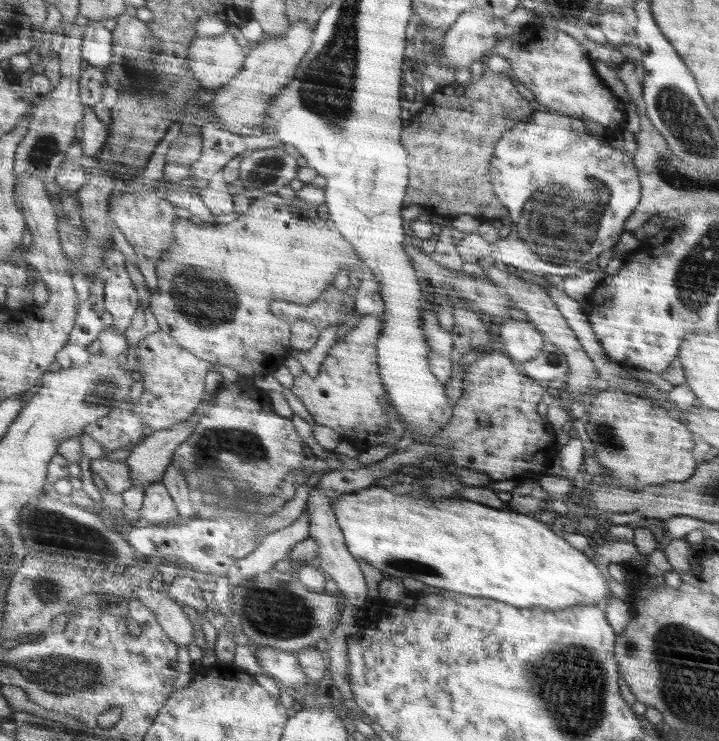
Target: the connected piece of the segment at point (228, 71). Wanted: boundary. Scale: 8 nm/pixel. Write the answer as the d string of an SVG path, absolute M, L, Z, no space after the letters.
M228 24L226 31L215 37L196 37L192 43L188 64L204 88L219 89L243 68L247 51L232 35L232 26L238 24Z

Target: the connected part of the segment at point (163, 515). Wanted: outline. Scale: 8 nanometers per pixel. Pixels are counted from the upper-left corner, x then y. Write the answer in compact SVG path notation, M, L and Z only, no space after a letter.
M161 481L147 488L144 507L137 513L156 524L178 522L178 510L170 496L170 489Z

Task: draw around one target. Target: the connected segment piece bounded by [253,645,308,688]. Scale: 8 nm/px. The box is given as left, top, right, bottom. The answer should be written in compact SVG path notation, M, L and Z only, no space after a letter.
M253 646L255 657L264 673L280 680L291 688L306 686L308 678L298 664L295 652L273 649L270 646Z

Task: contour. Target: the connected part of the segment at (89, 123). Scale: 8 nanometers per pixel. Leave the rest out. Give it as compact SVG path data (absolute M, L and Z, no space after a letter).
M86 106L86 108L80 139L85 157L99 155L104 147L108 146L108 139L110 139L110 127L98 118L93 107Z

